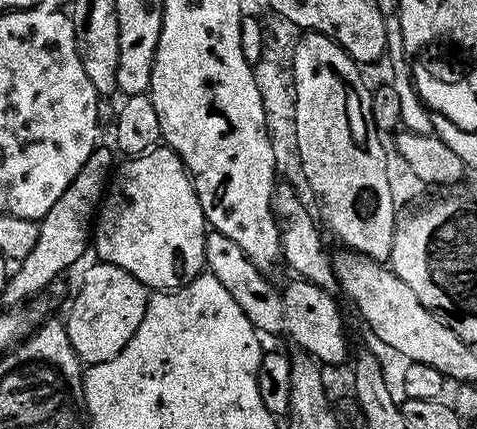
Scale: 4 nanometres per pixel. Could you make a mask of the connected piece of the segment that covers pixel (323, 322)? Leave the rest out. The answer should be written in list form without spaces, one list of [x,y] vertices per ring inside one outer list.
[[[214,231],[207,235],[206,268],[217,279],[221,279],[221,284],[229,290],[233,299],[237,299],[241,311],[249,315],[256,329],[264,334],[284,333],[285,336],[292,337],[303,348],[300,350],[306,356],[315,358],[320,366],[343,365],[347,361],[347,329],[343,326],[343,313],[328,290],[295,279],[282,293],[267,278],[270,276],[255,266],[245,251],[237,247],[237,243],[233,243],[233,239],[225,239],[225,235]]]

